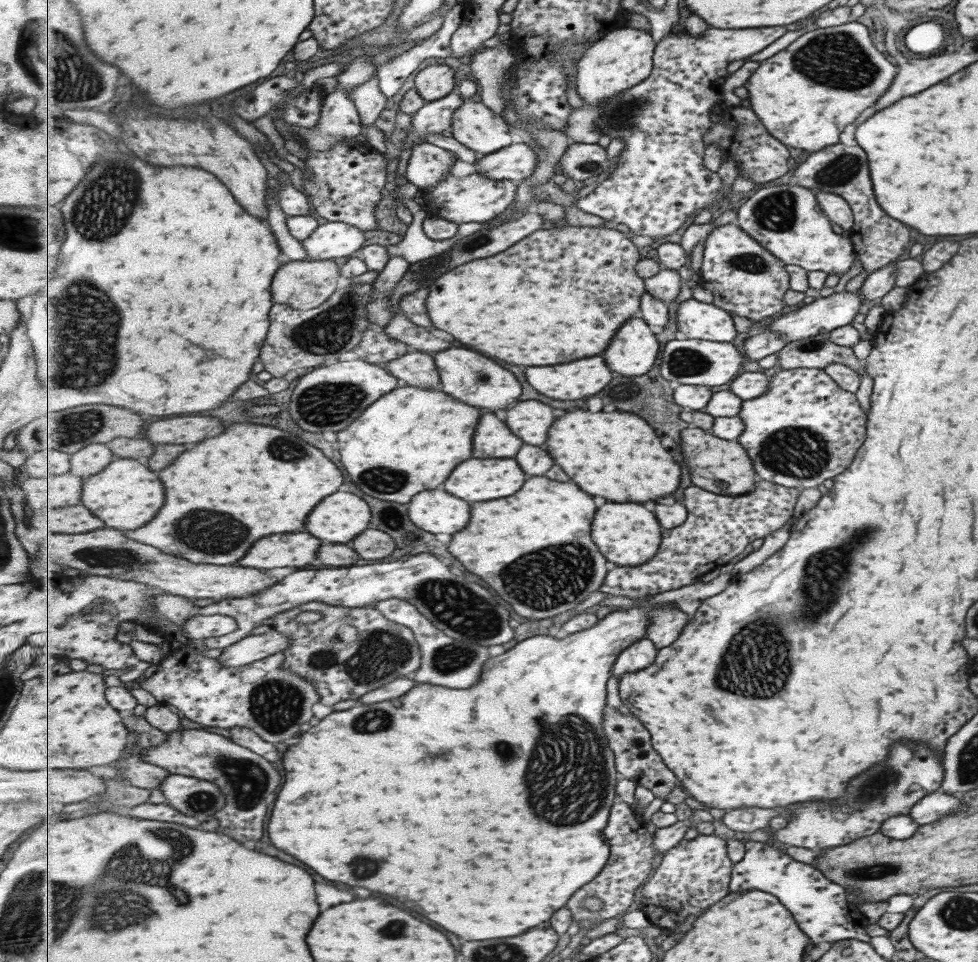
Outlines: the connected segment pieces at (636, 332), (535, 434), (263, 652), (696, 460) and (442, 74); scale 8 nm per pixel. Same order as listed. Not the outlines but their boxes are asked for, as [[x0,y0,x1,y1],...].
[[605,318,661,376],[509,400,557,446],[219,629,291,667],[681,428,759,496],[414,64,457,102]]

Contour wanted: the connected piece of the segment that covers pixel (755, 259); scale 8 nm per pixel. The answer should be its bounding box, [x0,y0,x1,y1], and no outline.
[700,221,791,322]

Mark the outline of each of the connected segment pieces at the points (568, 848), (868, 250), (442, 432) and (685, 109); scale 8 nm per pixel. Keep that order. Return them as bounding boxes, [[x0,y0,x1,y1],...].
[[269,603,678,940],[793,144,909,291],[336,385,484,504],[567,26,787,238]]

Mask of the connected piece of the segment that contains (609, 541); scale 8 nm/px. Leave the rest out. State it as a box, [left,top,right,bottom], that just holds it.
[593,504,665,567]

